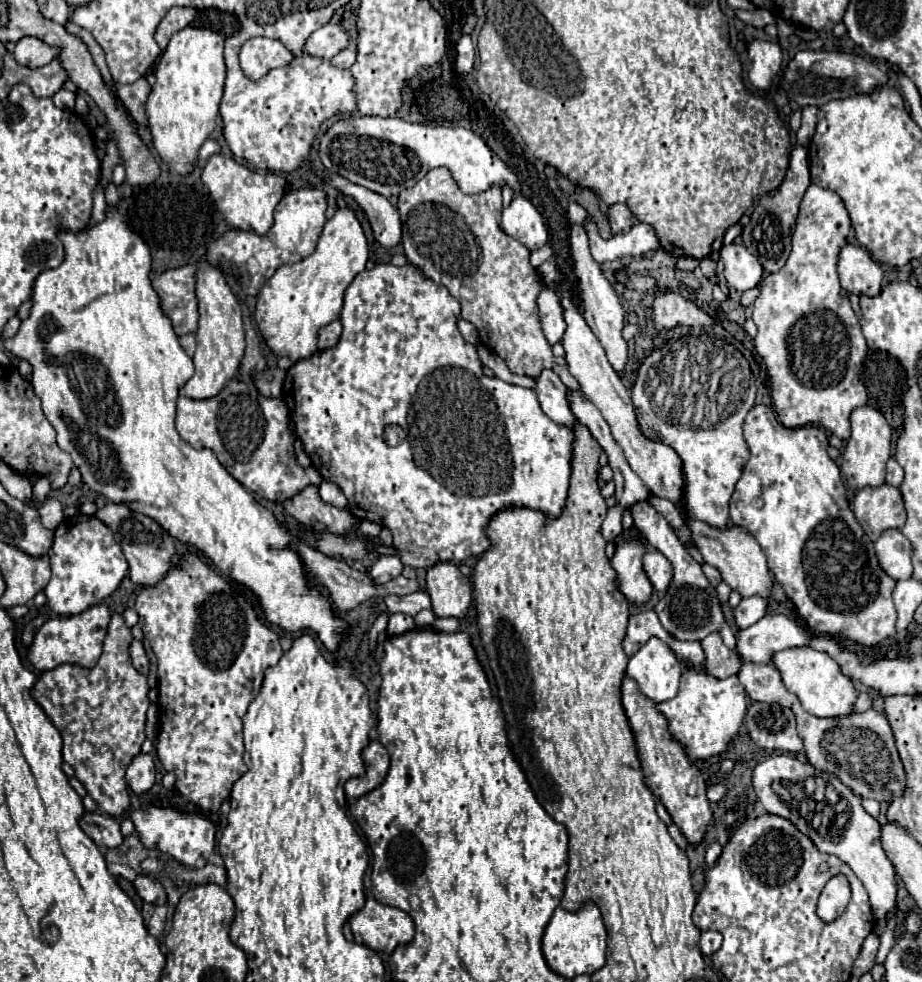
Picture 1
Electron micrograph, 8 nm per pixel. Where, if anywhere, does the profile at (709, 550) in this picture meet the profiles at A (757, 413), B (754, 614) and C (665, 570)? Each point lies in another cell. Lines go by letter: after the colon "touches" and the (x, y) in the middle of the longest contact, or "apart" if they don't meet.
A: touches (759, 546)
B: touches (760, 597)
C: apart

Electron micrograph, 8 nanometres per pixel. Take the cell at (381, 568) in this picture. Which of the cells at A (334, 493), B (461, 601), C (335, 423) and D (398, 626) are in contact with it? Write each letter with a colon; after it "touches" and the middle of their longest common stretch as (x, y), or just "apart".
A: apart
B: apart
C: touches (400, 559)
D: apart

